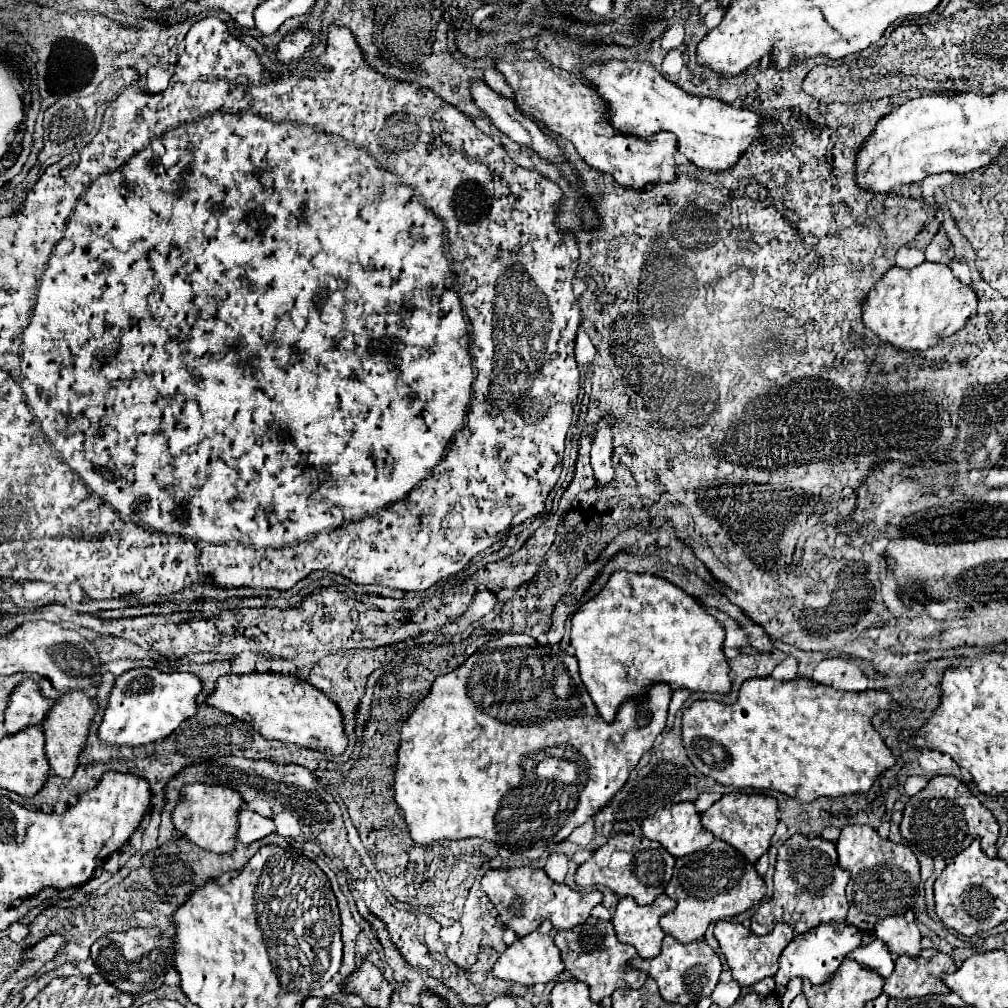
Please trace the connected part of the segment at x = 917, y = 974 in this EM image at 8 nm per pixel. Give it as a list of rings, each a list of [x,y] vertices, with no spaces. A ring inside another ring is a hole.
[[[924,949],[918,959],[898,957],[894,973],[886,979],[884,993],[896,999],[924,997],[928,993],[950,993],[942,983],[944,973],[954,973],[956,965],[950,955],[938,949]]]

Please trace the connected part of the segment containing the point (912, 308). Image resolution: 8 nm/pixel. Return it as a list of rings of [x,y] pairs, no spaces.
[[[924,261],[922,265],[918,265],[914,269],[892,267],[874,285],[874,289],[864,299],[864,303],[862,303],[862,321],[864,321],[864,325],[868,329],[872,329],[878,335],[878,339],[882,343],[892,345],[894,349],[900,349],[900,351],[924,351],[924,349],[930,349],[930,347],[938,345],[938,341],[954,335],[956,331],[960,331],[966,325],[966,321],[972,315],[976,315],[976,307],[978,307],[976,293],[968,285],[964,285],[958,277],[954,277],[954,273],[950,271],[948,265]]]

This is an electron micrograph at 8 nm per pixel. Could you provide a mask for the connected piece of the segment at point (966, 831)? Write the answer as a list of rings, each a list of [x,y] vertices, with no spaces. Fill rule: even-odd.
[[[938,775],[932,777],[928,785],[906,803],[900,833],[916,853],[930,857],[940,855],[948,861],[964,851],[976,837],[982,841],[984,849],[994,845],[998,841],[998,823],[960,779]]]

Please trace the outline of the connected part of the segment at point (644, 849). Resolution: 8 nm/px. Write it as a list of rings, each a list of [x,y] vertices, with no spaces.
[[[618,833],[608,839],[594,857],[582,863],[576,871],[576,883],[580,887],[606,885],[618,897],[634,897],[640,905],[650,905],[658,895],[664,893],[674,869],[674,857],[660,845],[646,837],[636,837],[632,833]]]

